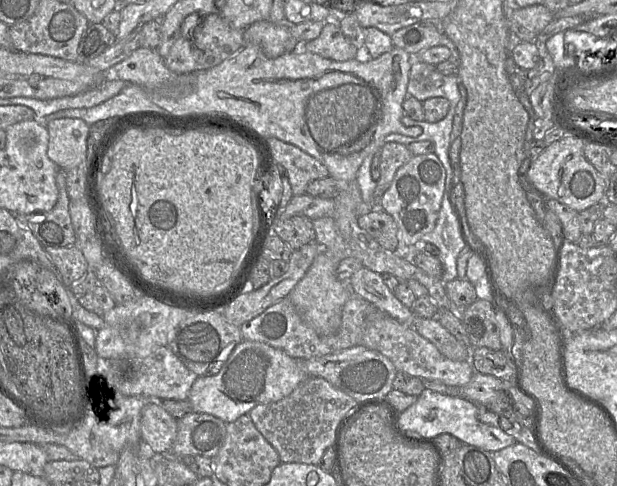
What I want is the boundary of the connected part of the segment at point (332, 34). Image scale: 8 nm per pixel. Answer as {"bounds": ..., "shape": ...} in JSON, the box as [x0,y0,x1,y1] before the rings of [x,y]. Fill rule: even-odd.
{"bounds":[303,18,362,61],"shape":[[[338,18],[324,21],[320,35],[303,44],[303,49],[335,61],[355,59],[362,50],[355,47],[342,33]]]}

